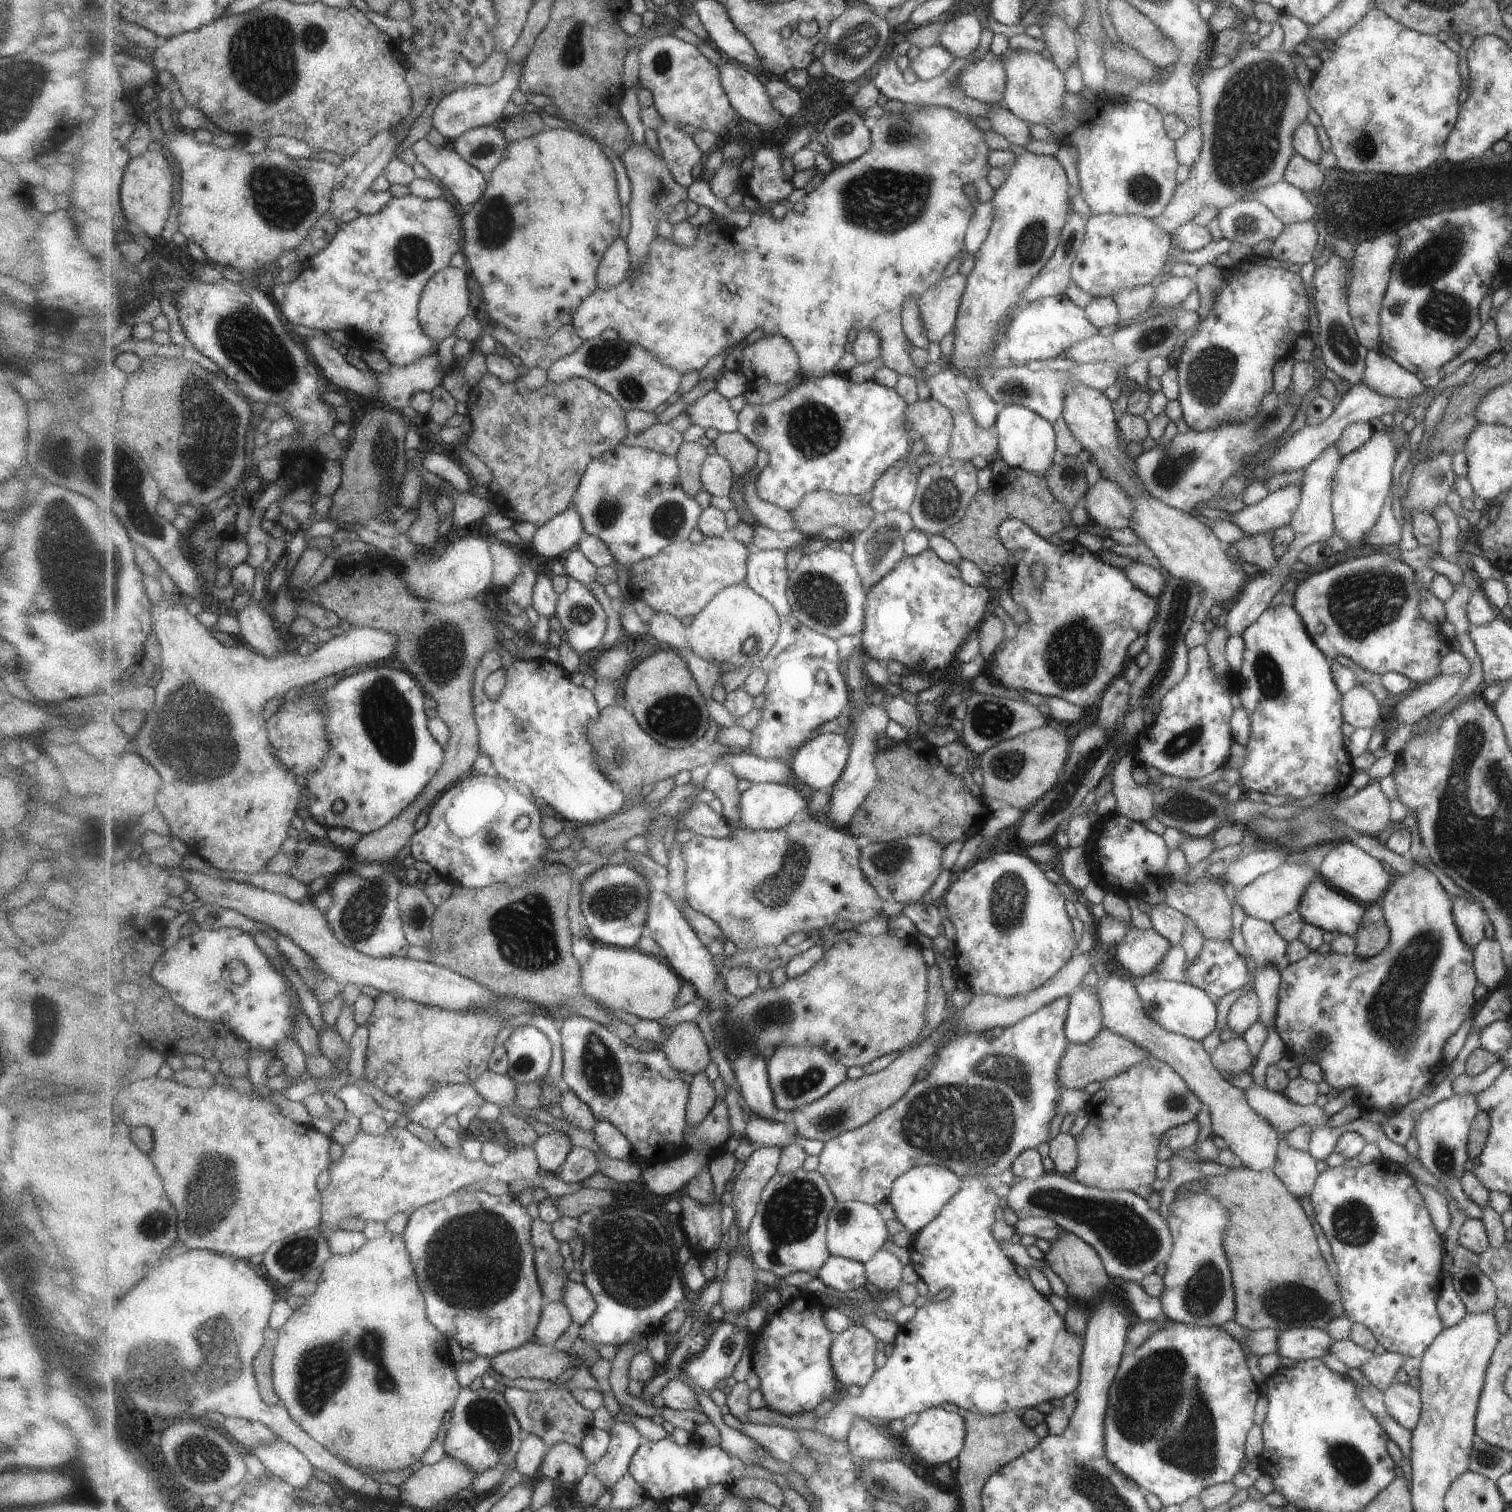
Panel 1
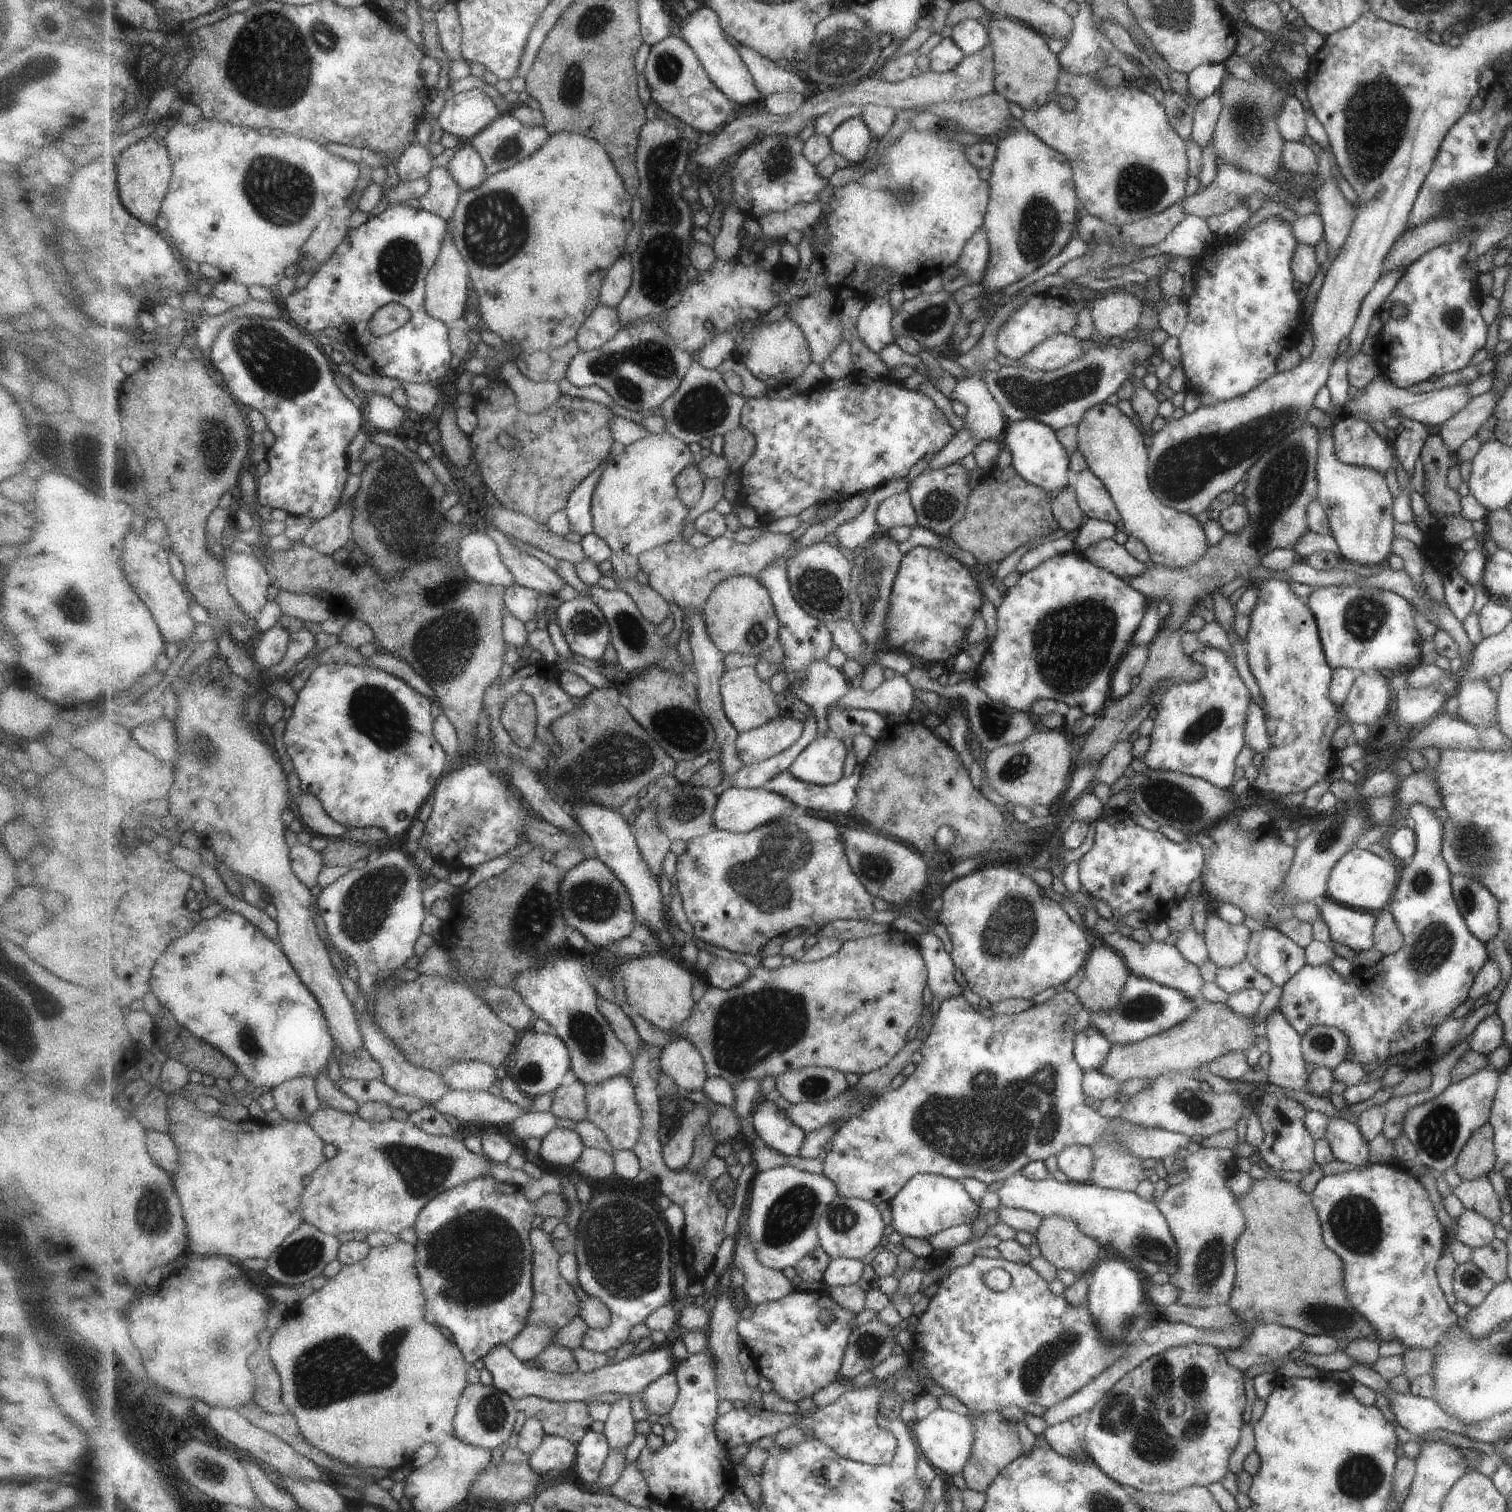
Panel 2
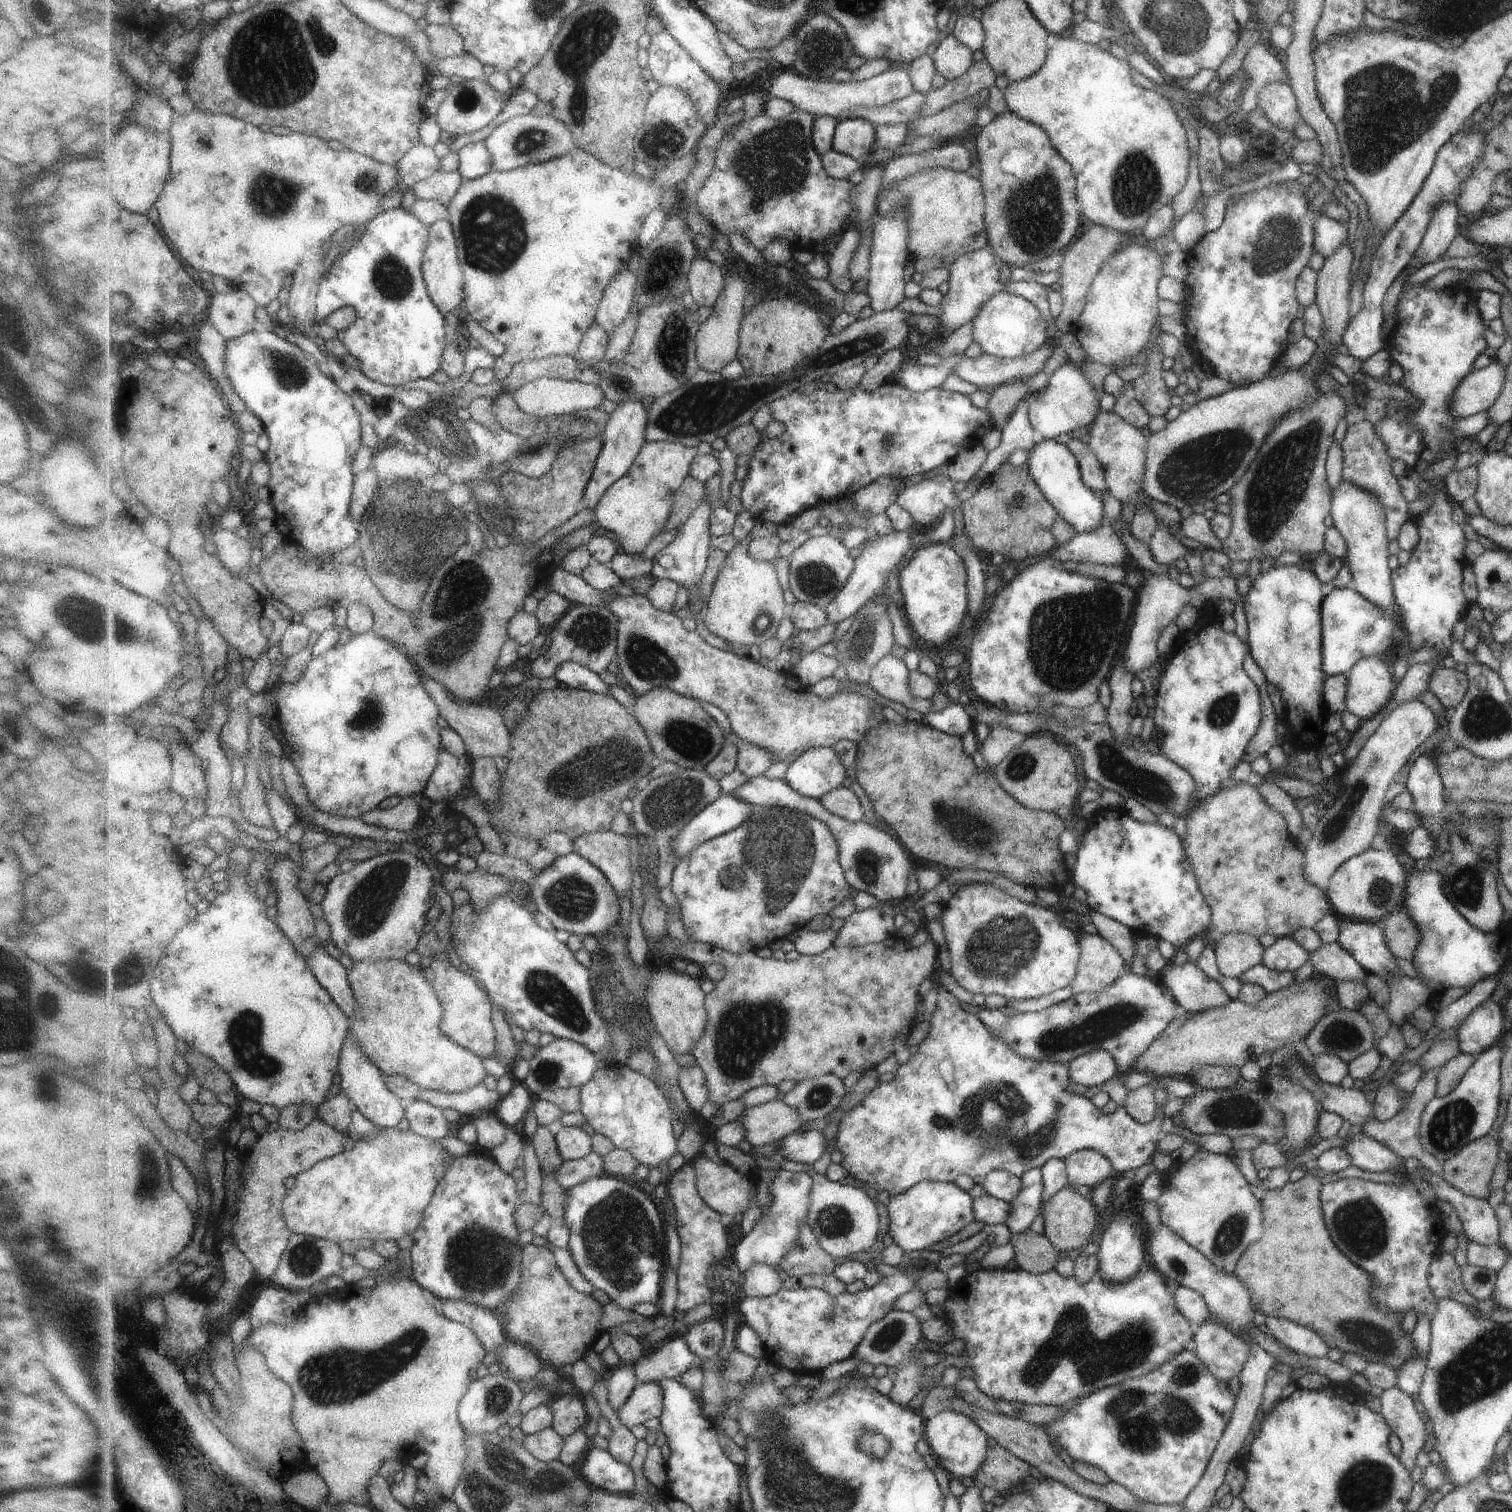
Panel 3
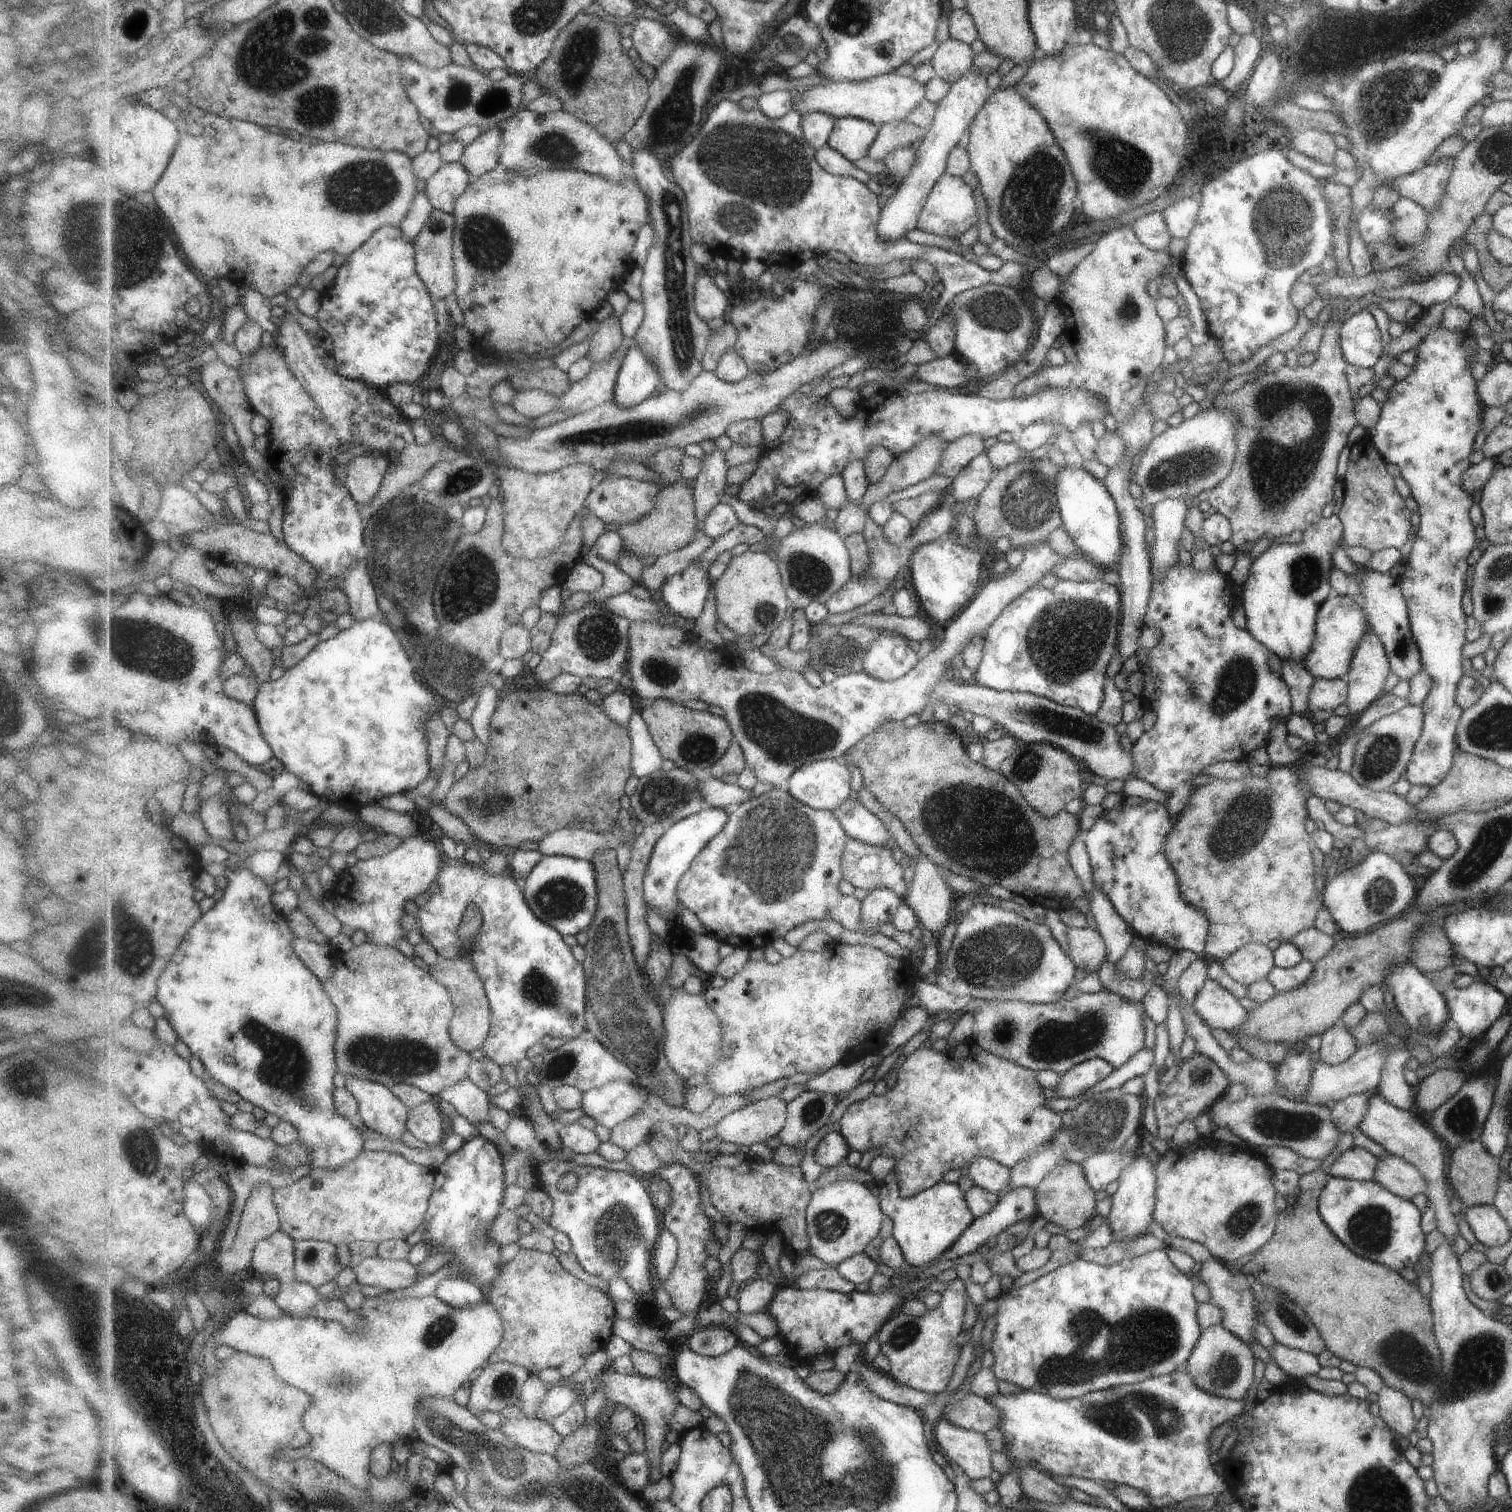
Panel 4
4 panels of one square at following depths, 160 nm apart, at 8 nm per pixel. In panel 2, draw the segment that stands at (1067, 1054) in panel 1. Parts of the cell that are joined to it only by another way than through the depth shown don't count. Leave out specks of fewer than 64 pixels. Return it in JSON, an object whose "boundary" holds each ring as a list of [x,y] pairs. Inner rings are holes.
{"boundary":[[[1203,1001],[1181,1023],[1145,1037],[1134,1043],[1113,1043],[1098,1064],[1096,1071],[1121,1083],[1132,1078],[1153,1078],[1165,1073],[1193,1071],[1211,1059],[1231,1051],[1241,1051],[1254,1045],[1254,1040],[1263,1035],[1264,1024],[1253,1026],[1251,1017],[1236,1015],[1225,1003]]]}

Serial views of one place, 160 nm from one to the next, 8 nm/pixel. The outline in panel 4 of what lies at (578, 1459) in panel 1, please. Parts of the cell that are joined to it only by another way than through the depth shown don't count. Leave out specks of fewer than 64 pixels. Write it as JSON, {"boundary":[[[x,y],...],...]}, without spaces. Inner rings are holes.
{"boundary":[[[527,1416],[520,1420],[507,1420],[499,1431],[503,1431],[513,1442],[527,1450],[549,1453],[551,1456],[555,1456],[564,1442],[564,1436],[551,1423]]]}

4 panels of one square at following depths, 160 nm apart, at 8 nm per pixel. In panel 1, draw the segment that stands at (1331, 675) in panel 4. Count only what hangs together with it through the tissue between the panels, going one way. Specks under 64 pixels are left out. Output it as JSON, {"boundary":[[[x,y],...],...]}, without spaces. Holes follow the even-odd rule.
{"boundary":[[[1383,552],[1355,556],[1305,576],[1295,586],[1289,603],[1299,614],[1309,638],[1323,656],[1330,660],[1343,656],[1374,674],[1382,675],[1393,671],[1407,676],[1414,684],[1424,683],[1438,675],[1437,666],[1441,657],[1450,651],[1448,643],[1451,641],[1442,635],[1440,629],[1419,616],[1417,590],[1413,584],[1414,568],[1414,565],[1408,566],[1399,560],[1393,560]]]}

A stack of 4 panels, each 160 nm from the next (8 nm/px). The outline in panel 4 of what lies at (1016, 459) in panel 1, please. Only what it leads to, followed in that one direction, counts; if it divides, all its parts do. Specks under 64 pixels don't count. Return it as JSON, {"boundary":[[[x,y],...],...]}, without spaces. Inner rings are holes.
{"boundary":[[[1073,464],[1056,465],[1056,471],[1053,477],[1056,505],[1059,509],[1060,519],[1063,521],[1061,526],[1069,535],[1069,538],[1074,542],[1075,549],[1079,550],[1082,558],[1092,562],[1096,567],[1104,572],[1116,570],[1116,564],[1120,557],[1122,542],[1120,537],[1118,512],[1107,492],[1104,484],[1095,479],[1082,467],[1074,466]]]}

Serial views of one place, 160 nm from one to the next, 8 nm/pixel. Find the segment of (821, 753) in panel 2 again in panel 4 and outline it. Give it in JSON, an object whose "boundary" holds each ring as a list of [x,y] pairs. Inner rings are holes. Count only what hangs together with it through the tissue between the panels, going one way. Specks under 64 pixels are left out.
{"boundary":[[[839,758],[811,761],[794,772],[785,788],[811,808],[833,810],[851,794],[852,770]]]}

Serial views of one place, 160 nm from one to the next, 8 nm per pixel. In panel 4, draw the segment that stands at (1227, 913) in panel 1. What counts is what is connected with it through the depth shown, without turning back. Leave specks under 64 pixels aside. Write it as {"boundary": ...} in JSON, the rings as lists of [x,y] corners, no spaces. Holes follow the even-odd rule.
{"boundary":[[[1245,943],[1220,960],[1223,970],[1238,983],[1247,986],[1263,979],[1274,966],[1272,951],[1261,943]]]}

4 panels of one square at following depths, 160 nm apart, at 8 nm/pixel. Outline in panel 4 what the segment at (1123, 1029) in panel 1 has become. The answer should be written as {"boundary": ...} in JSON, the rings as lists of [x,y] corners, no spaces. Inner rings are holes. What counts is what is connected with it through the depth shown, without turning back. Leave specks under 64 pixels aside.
{"boundary":[[[1067,927],[1067,952],[1077,969],[1083,970],[1085,976],[1096,972],[1101,962],[1105,961],[1105,945],[1095,929]]]}

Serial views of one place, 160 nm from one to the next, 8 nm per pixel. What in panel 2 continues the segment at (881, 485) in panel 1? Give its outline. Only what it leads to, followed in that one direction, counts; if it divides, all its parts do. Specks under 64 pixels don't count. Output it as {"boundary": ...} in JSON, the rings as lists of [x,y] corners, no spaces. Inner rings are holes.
{"boundary":[[[909,491],[891,495],[880,502],[876,510],[876,521],[881,530],[897,525],[909,528],[919,526],[916,508],[913,506]]]}

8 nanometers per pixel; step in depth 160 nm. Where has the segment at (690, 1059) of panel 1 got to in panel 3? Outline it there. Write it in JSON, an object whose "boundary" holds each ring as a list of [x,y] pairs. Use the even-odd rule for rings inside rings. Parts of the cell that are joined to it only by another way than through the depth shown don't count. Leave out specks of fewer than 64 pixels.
{"boundary":[[[699,1064],[690,1068],[681,1067],[678,1085],[682,1088],[692,1110],[699,1115],[704,1104],[710,1100],[710,1090],[705,1071]]]}

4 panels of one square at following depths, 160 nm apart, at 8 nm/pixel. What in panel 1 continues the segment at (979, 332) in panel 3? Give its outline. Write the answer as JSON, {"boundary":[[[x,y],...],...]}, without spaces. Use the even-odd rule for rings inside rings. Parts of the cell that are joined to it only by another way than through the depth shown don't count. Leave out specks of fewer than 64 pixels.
{"boundary":[[[1066,295],[1037,298],[1023,306],[1006,327],[1001,350],[1013,361],[1027,363],[1059,356],[1069,344],[1098,335],[1098,329],[1085,318],[1084,311]]]}

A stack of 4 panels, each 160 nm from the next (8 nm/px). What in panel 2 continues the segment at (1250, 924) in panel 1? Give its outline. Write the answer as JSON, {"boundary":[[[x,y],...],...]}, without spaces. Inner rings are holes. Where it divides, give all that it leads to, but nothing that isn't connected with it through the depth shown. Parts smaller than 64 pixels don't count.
{"boundary":[[[1276,927],[1248,930],[1244,959],[1275,986],[1281,986],[1305,964],[1303,948]]]}

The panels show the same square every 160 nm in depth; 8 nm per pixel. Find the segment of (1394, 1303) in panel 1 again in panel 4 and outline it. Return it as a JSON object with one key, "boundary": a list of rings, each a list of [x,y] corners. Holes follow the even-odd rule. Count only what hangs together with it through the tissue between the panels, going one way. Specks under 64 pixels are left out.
{"boundary":[[[1329,1177],[1316,1203],[1325,1226],[1339,1242],[1361,1258],[1399,1273],[1402,1268],[1413,1268],[1424,1252],[1425,1235],[1419,1227],[1419,1209],[1409,1199],[1395,1196],[1373,1179],[1356,1181]]]}

